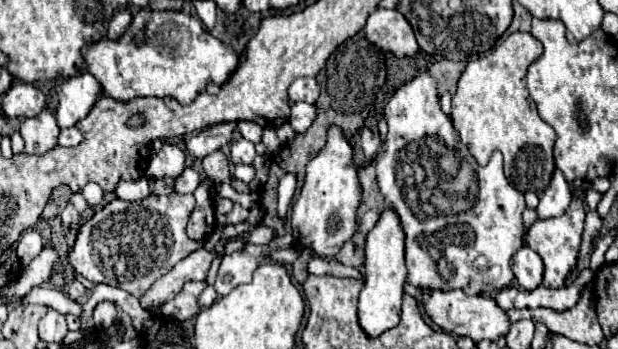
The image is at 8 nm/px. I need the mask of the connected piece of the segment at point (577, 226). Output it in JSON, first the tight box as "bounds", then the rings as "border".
{"bounds":[526,196,586,288],"border":[[[580,196],[572,198],[568,210],[562,216],[556,218],[546,218],[546,220],[536,220],[528,230],[526,230],[526,244],[540,254],[540,258],[544,260],[544,286],[546,288],[562,288],[566,284],[568,274],[576,268],[578,262],[578,252],[580,252],[580,244],[582,244],[582,230],[584,230],[584,216],[586,216],[586,208],[584,208],[584,200]]]}

